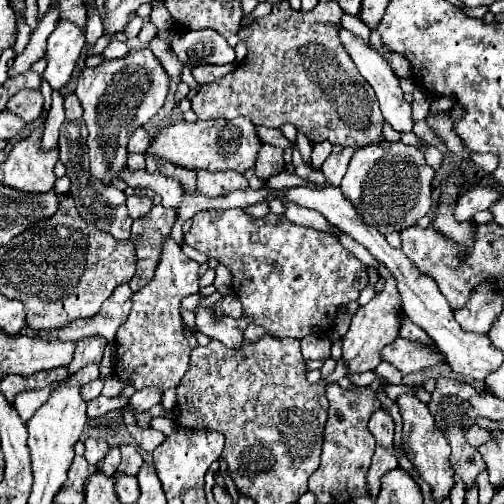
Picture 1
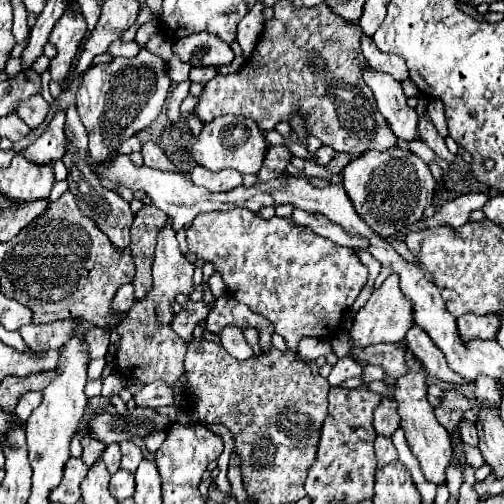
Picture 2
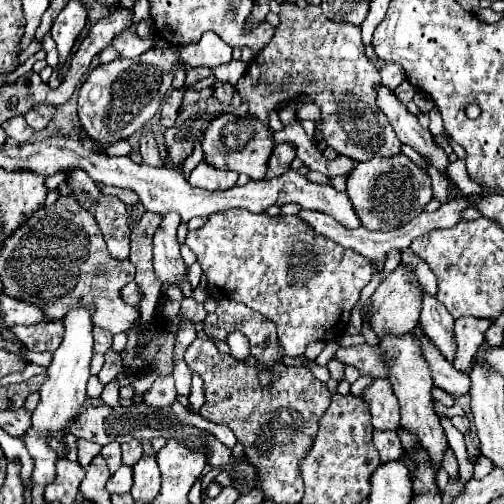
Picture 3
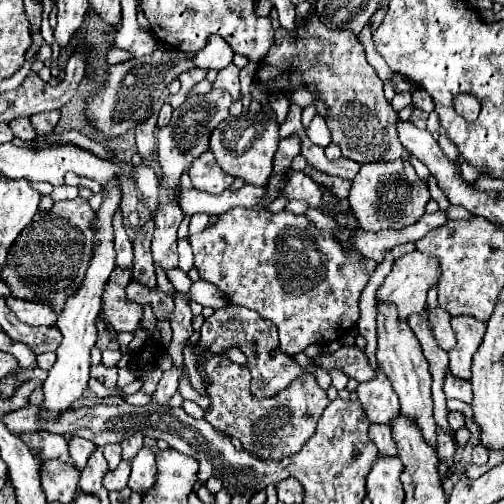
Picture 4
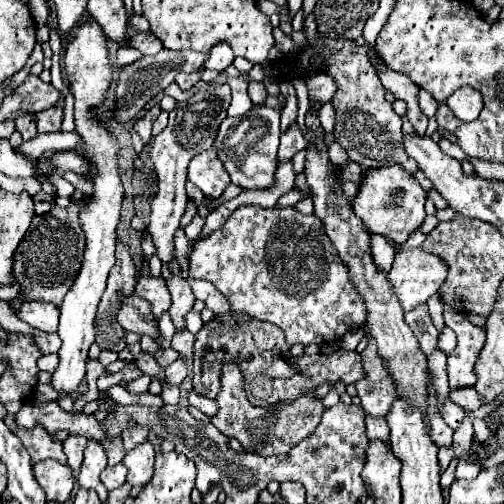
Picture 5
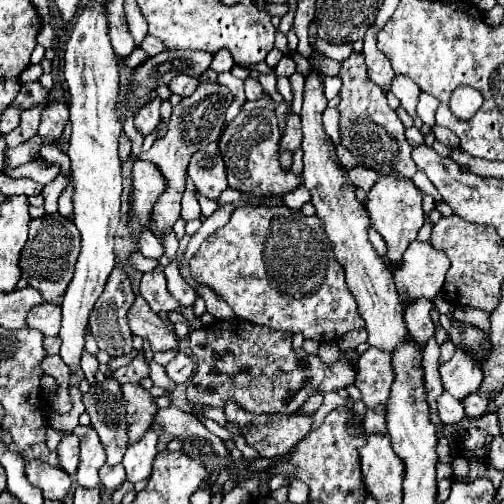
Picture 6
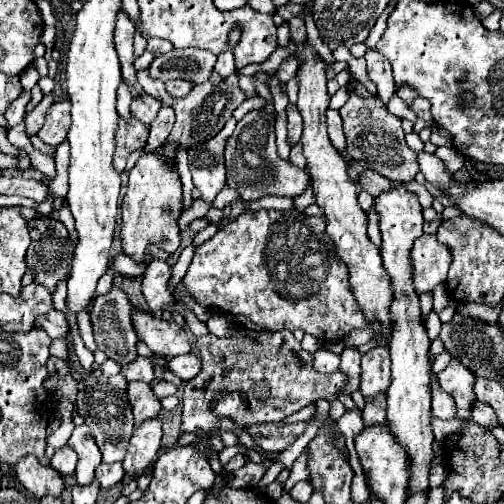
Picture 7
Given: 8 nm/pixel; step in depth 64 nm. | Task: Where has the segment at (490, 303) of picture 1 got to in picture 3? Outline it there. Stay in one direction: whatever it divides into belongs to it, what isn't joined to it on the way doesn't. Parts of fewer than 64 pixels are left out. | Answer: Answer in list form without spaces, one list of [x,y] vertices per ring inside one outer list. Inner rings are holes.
[[[462,316],[454,322],[454,332],[458,340],[458,350],[454,354],[454,366],[456,370],[468,374],[470,364],[484,342],[484,332],[492,326],[492,320],[486,318],[472,318],[472,316]]]

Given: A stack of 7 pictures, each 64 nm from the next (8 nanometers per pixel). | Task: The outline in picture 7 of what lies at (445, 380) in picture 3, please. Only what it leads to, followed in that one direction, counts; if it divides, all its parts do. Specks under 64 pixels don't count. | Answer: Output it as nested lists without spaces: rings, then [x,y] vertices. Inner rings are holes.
[[[476,402],[472,408],[472,420],[478,426],[484,426],[486,430],[492,430],[496,426],[500,426],[500,422],[496,420],[496,412],[492,412],[492,408],[484,402]]]

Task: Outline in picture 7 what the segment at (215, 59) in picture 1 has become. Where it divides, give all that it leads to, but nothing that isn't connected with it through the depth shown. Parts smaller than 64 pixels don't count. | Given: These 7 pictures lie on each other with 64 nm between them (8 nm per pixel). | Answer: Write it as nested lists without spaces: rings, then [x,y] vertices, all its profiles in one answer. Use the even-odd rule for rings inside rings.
[[[230,50],[218,56],[216,72],[218,72],[222,78],[228,78],[230,74],[234,74],[234,72],[236,72],[236,68],[234,68],[234,56],[232,56],[232,52],[230,52]]]

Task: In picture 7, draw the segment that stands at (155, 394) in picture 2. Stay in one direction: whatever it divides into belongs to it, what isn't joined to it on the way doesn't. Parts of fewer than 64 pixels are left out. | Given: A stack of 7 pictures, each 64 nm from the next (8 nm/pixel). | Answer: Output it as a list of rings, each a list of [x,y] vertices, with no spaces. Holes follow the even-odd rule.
[[[196,354],[176,356],[176,358],[170,358],[168,360],[168,366],[170,366],[170,370],[178,378],[182,378],[184,382],[188,382],[188,380],[192,380],[200,372],[200,358]]]

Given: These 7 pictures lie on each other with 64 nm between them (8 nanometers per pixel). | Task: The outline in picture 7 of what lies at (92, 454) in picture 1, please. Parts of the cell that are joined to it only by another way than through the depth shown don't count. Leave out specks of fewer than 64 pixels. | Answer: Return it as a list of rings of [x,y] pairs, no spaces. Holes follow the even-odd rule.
[[[64,446],[62,450],[56,450],[54,454],[52,454],[52,458],[50,458],[50,466],[56,470],[56,472],[60,472],[62,476],[70,476],[70,474],[74,474],[74,470],[76,470],[76,452],[72,450],[72,448],[68,448],[68,446]]]

